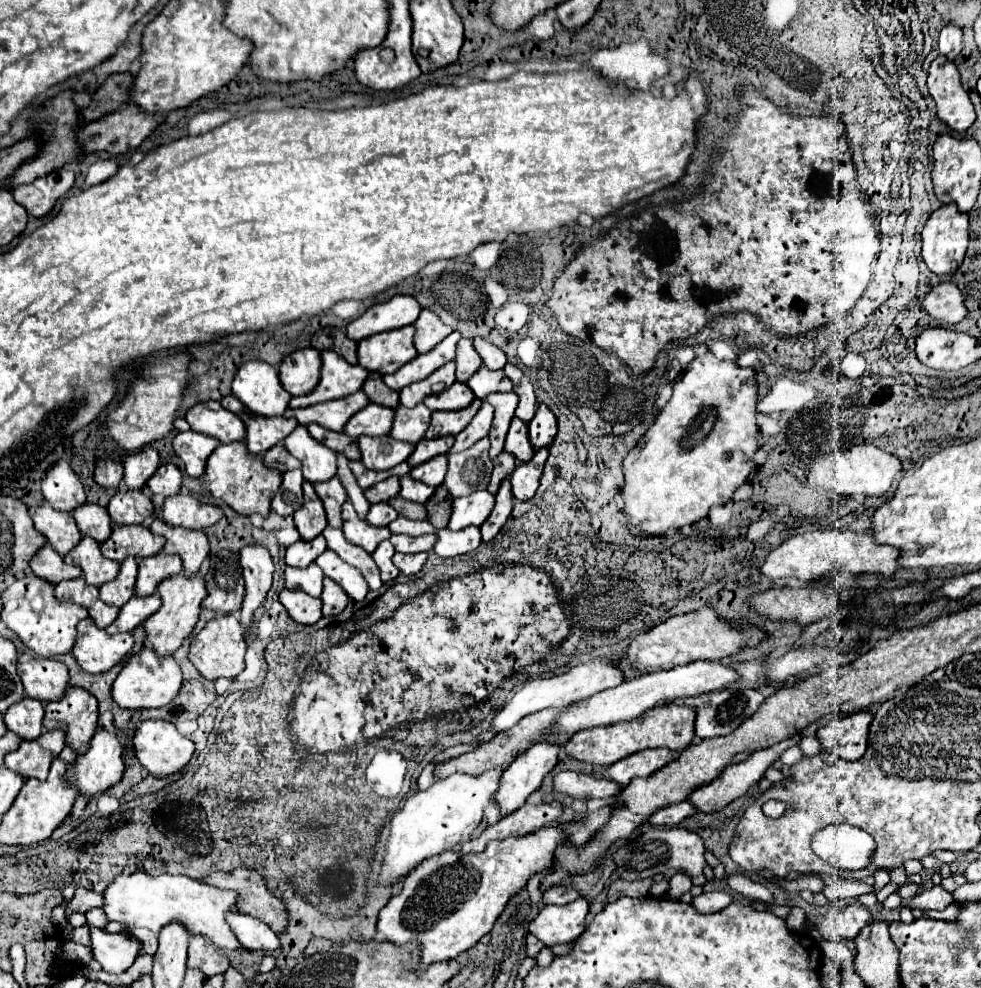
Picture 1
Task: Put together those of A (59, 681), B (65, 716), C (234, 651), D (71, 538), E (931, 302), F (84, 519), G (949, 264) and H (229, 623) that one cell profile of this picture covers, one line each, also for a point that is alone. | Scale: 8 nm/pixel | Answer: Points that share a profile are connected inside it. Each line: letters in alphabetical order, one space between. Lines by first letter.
A
B
C H
D
E
F
G

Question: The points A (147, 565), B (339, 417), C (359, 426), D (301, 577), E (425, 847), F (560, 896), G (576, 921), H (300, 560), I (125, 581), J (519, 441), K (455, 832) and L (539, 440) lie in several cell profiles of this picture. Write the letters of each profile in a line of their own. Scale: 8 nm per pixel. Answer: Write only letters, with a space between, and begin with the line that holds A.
A
B
C
D
E K
F
G
H
I
J
L

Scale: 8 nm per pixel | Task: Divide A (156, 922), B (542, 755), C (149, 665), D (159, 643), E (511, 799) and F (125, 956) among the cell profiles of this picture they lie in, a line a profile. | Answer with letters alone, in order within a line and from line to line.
A
B E
C
D
F

